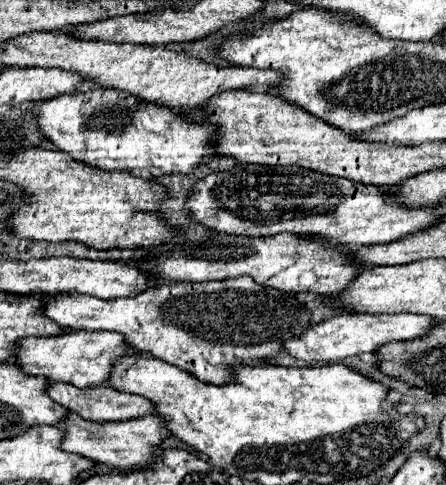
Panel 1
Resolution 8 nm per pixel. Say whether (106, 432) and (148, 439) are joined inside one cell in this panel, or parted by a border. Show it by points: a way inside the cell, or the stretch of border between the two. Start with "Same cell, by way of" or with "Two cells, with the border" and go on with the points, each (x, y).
Same cell, by way of (127, 436)

